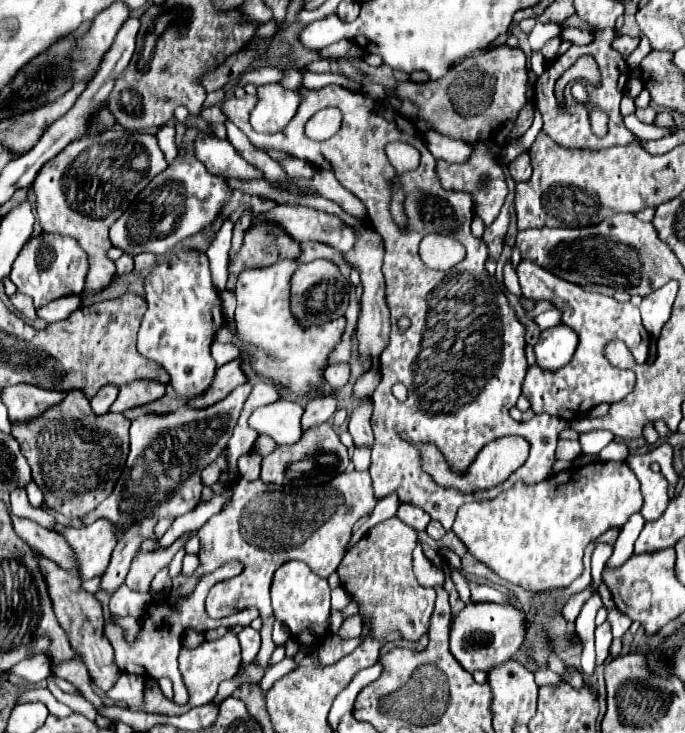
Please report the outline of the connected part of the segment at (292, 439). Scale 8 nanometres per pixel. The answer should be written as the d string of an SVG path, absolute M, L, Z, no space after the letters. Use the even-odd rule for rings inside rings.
M279 400L261 406L251 414L251 428L259 434L269 434L277 444L295 444L301 438L303 408L291 400Z

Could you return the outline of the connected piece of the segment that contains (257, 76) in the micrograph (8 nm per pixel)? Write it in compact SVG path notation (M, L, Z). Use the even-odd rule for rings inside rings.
M263 66L263 68L257 68L257 70L251 70L251 72L245 72L239 80L239 86L251 82L255 86L259 84L269 84L269 82L281 82L285 78L283 70L281 68L271 68L271 66Z

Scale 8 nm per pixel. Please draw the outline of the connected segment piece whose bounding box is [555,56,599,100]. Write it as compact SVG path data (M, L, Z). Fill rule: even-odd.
M581 56L555 84L555 94L563 100L563 88L571 80L587 80L589 84L599 84L599 68L591 56Z

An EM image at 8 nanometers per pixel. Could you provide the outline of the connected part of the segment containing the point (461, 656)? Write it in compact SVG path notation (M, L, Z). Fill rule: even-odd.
M467 604L453 620L451 626L451 654L467 672L483 670L489 672L493 666L507 662L519 650L531 624L523 610L503 604Z

